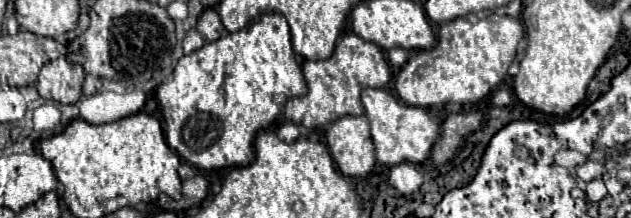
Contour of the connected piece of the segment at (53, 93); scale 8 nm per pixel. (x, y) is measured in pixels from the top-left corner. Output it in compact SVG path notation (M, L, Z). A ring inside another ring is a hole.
M60 56L42 66L36 90L44 100L54 100L58 104L76 104L82 96L82 82L82 66L70 62L66 56Z

